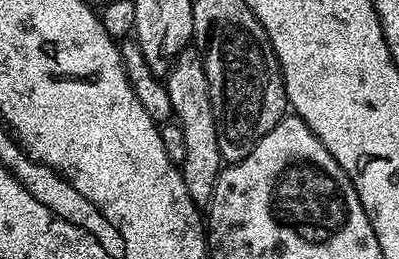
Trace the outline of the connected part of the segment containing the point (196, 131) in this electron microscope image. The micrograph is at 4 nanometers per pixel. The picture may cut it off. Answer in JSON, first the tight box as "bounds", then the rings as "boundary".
{"bounds":[165,48,224,208],"boundary":[[[188,48],[177,54],[165,81],[174,121],[179,123],[185,135],[185,160],[181,163],[185,188],[189,188],[189,196],[196,206],[203,208],[211,201],[224,161],[221,147],[217,145],[217,124],[213,116],[213,104],[209,100],[207,68],[200,51]]]}

